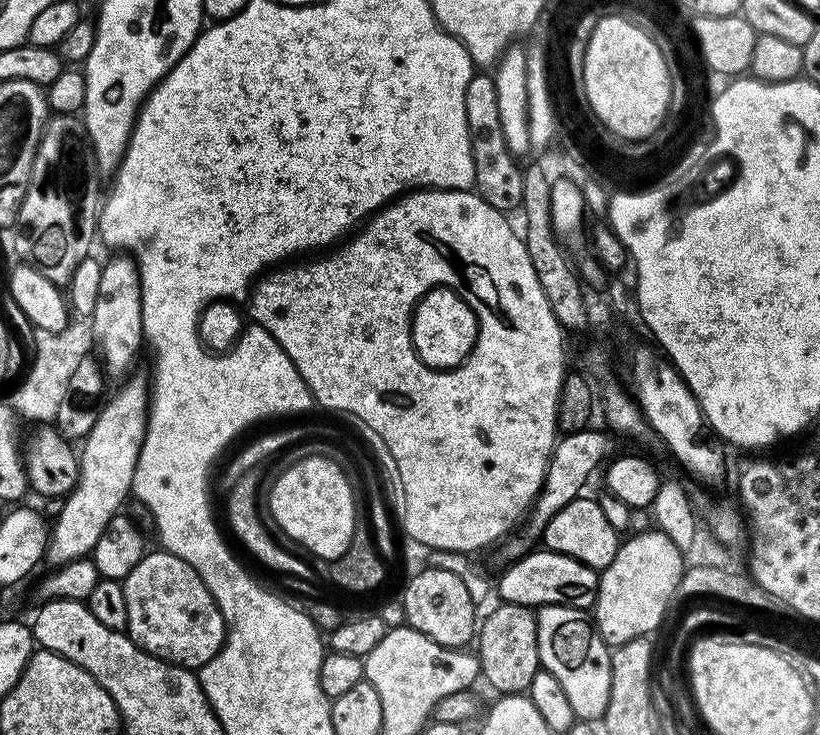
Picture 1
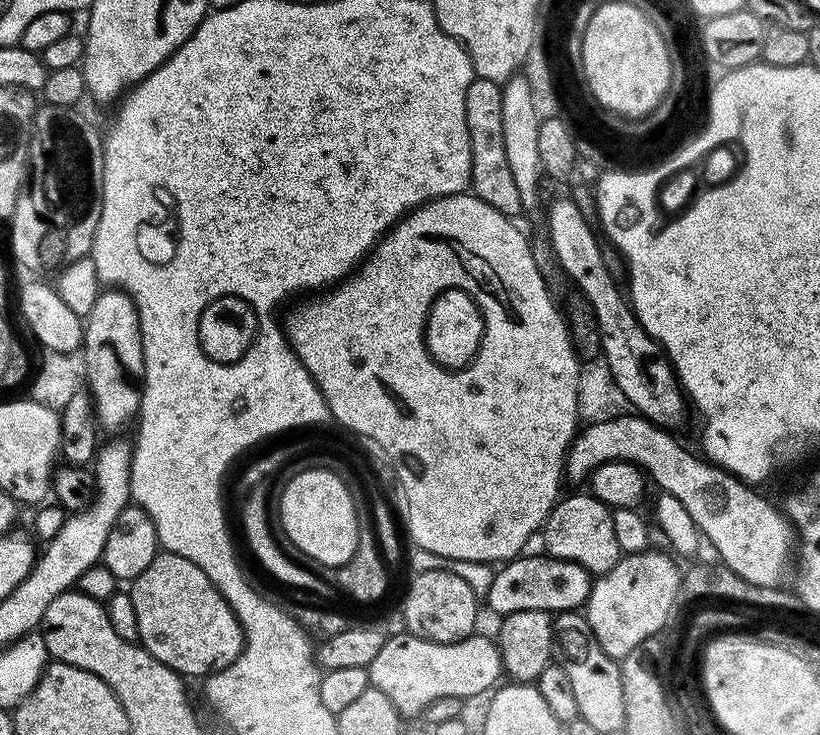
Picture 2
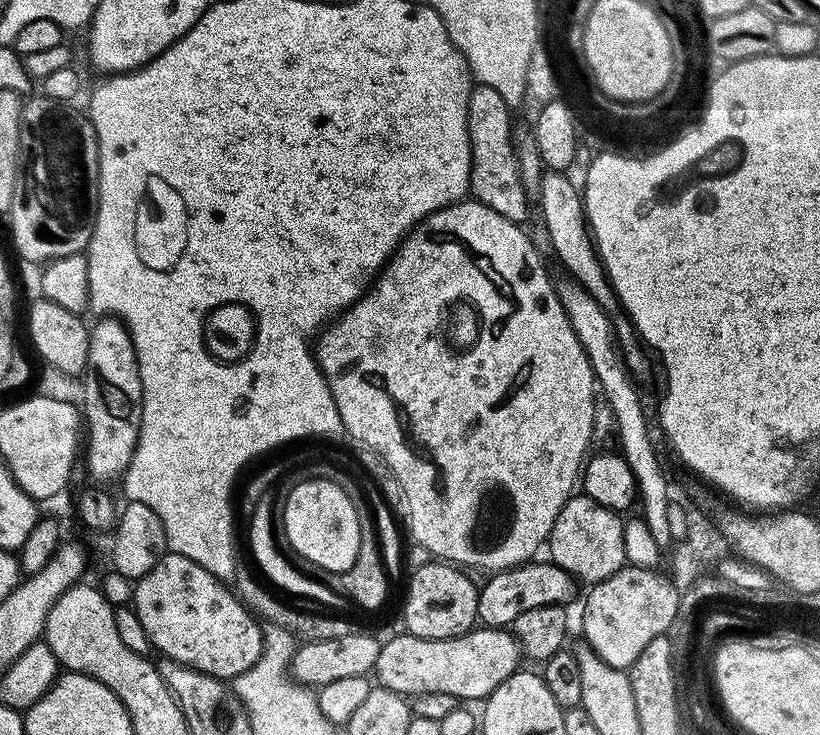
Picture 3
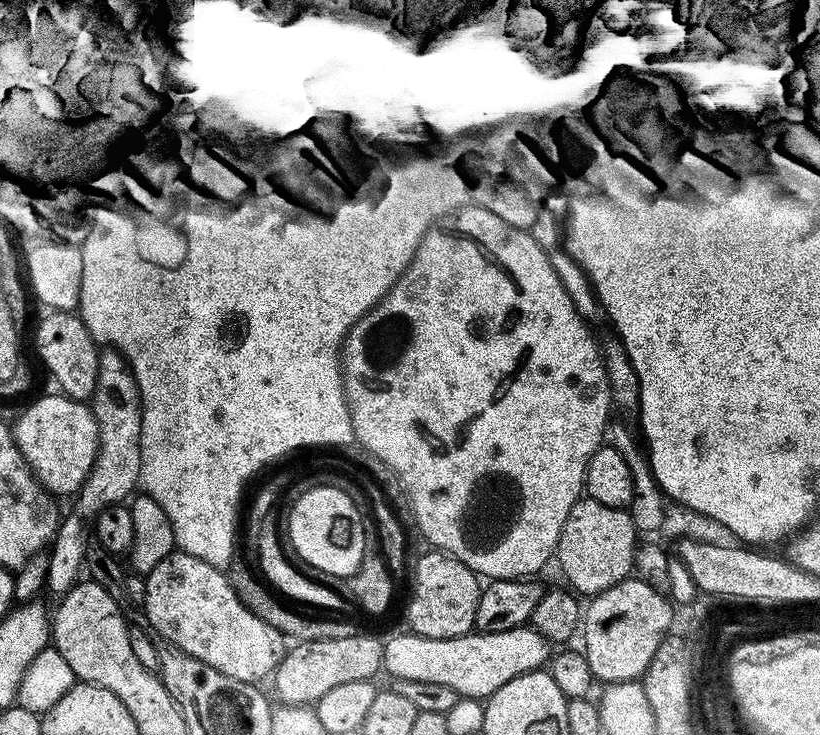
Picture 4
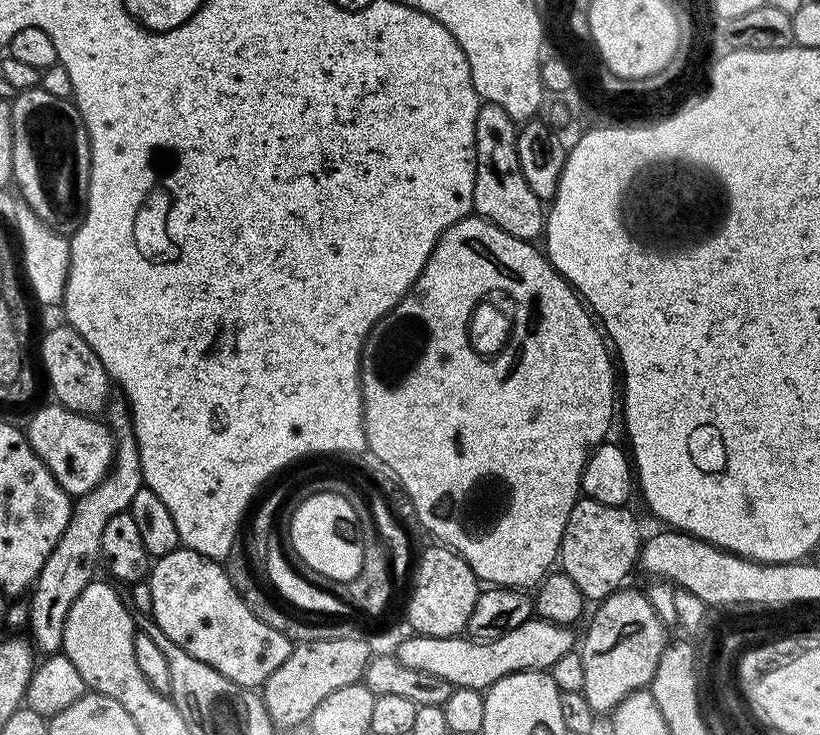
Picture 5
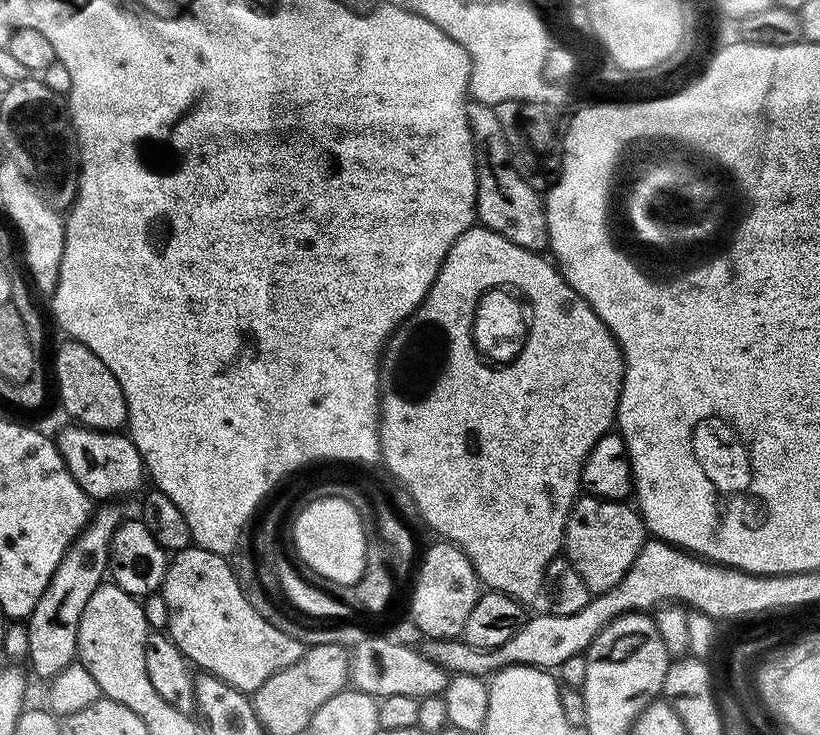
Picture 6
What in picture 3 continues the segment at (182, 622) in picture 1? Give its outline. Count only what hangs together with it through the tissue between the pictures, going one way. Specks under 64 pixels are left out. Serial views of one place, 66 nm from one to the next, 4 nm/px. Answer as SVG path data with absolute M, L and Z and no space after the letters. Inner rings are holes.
M165 552L154 570L150 570L150 574L135 581L131 607L135 608L138 622L142 622L142 630L146 630L153 649L161 657L168 657L195 671L205 672L214 679L235 681L237 676L250 670L250 666L254 666L254 662L258 662L258 658L264 653L261 625L257 617L244 607L235 591L225 581L210 574L210 570L198 566L198 562L190 562L190 558L177 552Z

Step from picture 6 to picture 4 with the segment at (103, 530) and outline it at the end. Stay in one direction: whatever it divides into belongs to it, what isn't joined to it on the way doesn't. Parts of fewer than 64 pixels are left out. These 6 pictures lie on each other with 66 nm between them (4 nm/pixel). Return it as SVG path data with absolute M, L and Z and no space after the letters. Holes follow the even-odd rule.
M104 350L100 352L98 362L98 376L96 385L92 391L90 407L94 418L98 422L100 431L100 445L94 466L86 478L86 482L78 495L75 497L76 512L69 516L65 515L61 519L56 535L50 541L50 551L48 552L48 583L47 591L63 594L69 592L81 579L82 569L85 567L84 551L90 535L90 528L84 525L84 520L91 521L104 508L109 508L111 504L124 504L137 491L140 483L140 435L142 434L142 406L140 405L140 388L136 385L136 380L128 370L128 365L124 363L123 356L115 350Z

